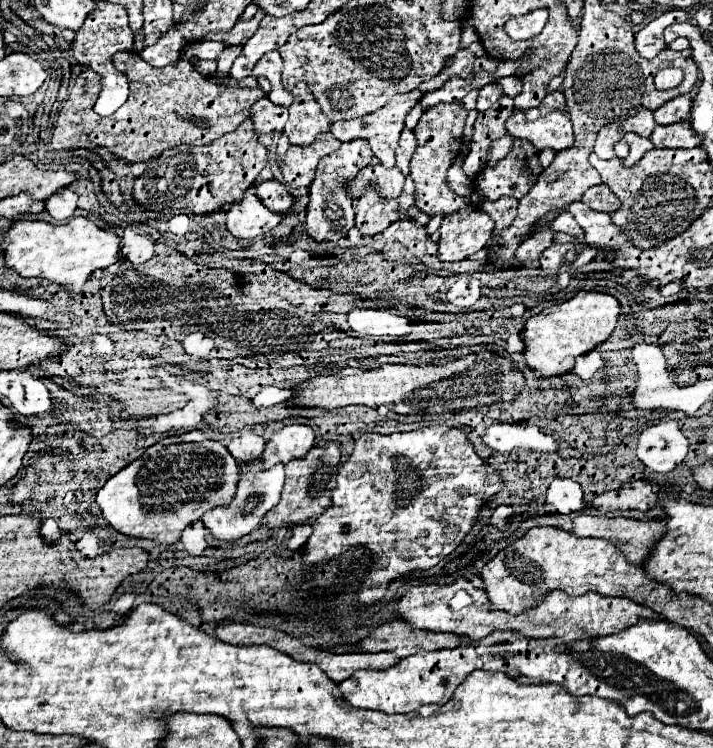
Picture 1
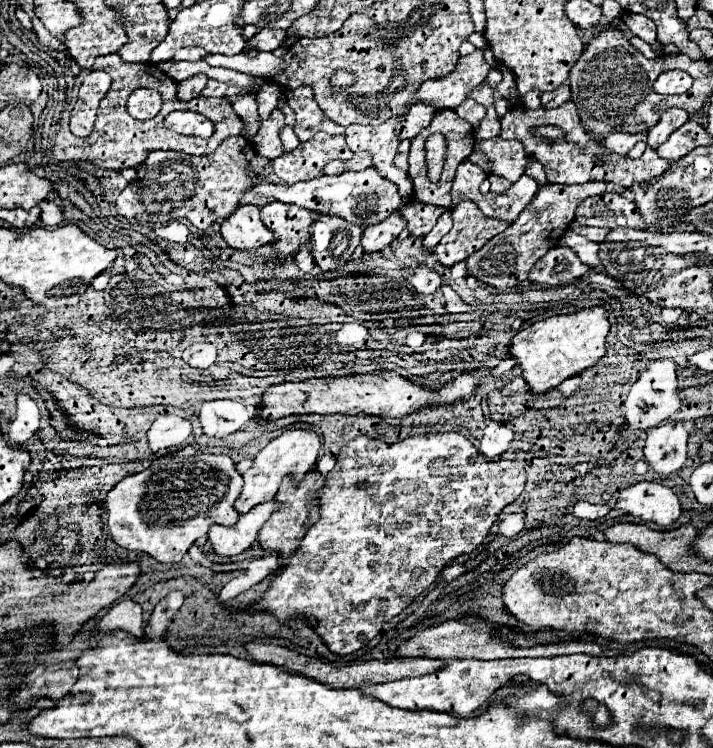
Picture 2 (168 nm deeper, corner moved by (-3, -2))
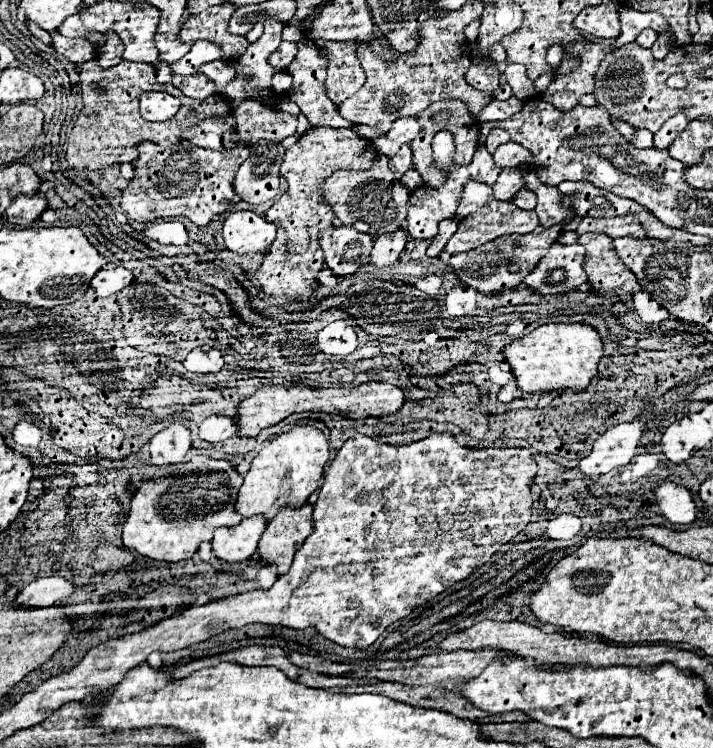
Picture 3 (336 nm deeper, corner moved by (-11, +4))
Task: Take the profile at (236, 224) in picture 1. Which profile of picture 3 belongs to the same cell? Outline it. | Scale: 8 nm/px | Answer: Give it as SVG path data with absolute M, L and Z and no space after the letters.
M233 211L223 225L227 249L239 255L265 253L275 239L275 231L275 223L265 221L265 217L255 211Z

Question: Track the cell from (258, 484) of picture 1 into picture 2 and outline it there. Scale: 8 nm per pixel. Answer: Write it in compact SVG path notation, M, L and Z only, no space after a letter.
M267 501L263 505L255 505L249 513L241 515L233 527L213 525L207 535L213 553L223 557L233 557L249 549L255 543L261 525L265 523L265 519L269 519L273 511L277 511L277 507L279 503Z

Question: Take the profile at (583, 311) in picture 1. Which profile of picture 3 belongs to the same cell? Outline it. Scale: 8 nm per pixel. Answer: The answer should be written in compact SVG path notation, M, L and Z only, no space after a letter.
M547 323L537 327L525 337L519 337L511 341L505 349L505 361L511 365L511 371L517 379L517 387L523 389L525 393L539 393L539 391L563 391L563 389L573 389L581 391L589 385L589 381L597 373L597 365L603 357L603 341L599 337L599 331L593 329L587 323Z

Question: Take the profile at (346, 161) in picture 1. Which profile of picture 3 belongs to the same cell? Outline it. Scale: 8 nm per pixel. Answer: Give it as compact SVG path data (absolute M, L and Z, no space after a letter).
M333 225L321 233L319 245L325 253L325 265L335 275L349 275L369 263L373 239L371 235L359 233L351 227Z

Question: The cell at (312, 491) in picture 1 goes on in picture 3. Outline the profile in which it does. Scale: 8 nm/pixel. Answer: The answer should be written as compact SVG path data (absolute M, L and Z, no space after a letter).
M313 505L283 507L269 523L259 541L259 555L263 561L275 563L279 575L287 573L295 551L313 533Z

